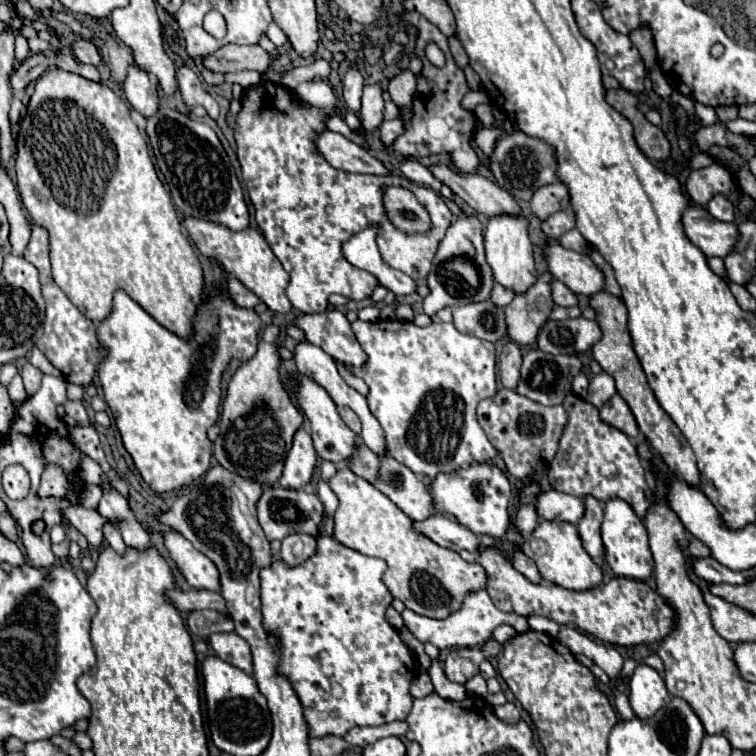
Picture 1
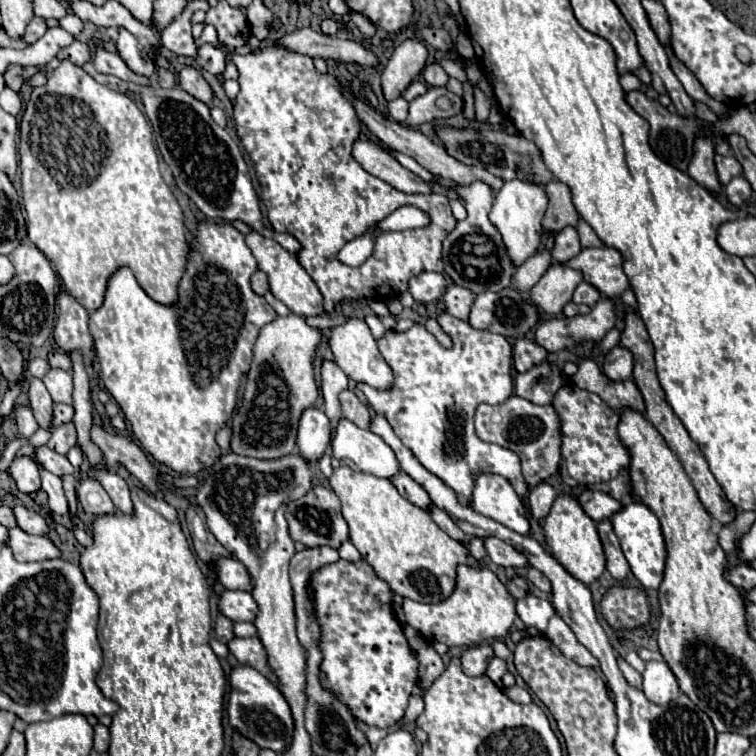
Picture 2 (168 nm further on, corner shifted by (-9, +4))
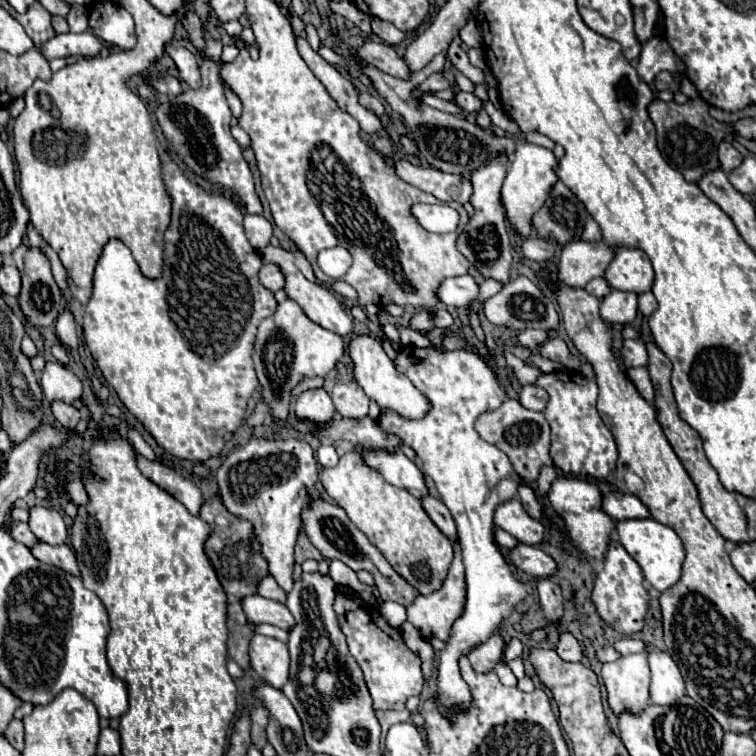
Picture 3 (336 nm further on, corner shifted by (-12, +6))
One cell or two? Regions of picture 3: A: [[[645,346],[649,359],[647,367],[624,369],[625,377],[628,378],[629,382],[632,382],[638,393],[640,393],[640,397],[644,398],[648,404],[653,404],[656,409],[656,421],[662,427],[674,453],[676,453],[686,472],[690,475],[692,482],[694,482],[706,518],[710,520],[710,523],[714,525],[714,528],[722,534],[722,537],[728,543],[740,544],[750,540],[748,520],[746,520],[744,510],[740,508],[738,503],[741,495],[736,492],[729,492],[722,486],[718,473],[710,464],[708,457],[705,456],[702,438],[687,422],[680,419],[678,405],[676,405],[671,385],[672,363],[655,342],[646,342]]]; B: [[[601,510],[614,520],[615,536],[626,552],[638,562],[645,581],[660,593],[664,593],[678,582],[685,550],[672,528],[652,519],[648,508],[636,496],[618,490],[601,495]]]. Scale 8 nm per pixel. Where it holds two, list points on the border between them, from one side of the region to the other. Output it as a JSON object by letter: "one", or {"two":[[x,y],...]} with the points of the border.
{"A":{"two":[[647,367],[654,392],[653,403]]},"B":{"two":[[649,517],[621,519],[615,523]]}}

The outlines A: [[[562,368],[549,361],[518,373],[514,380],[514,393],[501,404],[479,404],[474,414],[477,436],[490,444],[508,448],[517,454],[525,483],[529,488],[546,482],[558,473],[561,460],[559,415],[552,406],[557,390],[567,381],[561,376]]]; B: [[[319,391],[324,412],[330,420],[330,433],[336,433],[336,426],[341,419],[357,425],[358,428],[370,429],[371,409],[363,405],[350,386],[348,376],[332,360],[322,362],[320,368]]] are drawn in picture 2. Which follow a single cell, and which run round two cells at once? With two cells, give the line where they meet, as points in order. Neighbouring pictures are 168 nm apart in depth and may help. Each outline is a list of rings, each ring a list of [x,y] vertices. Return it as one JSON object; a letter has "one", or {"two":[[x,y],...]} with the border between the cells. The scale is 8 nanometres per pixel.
{"A":{"two":[[514,392],[516,395],[539,405],[551,404]]},"B":{"two":[[349,386],[337,396],[342,418]]}}

